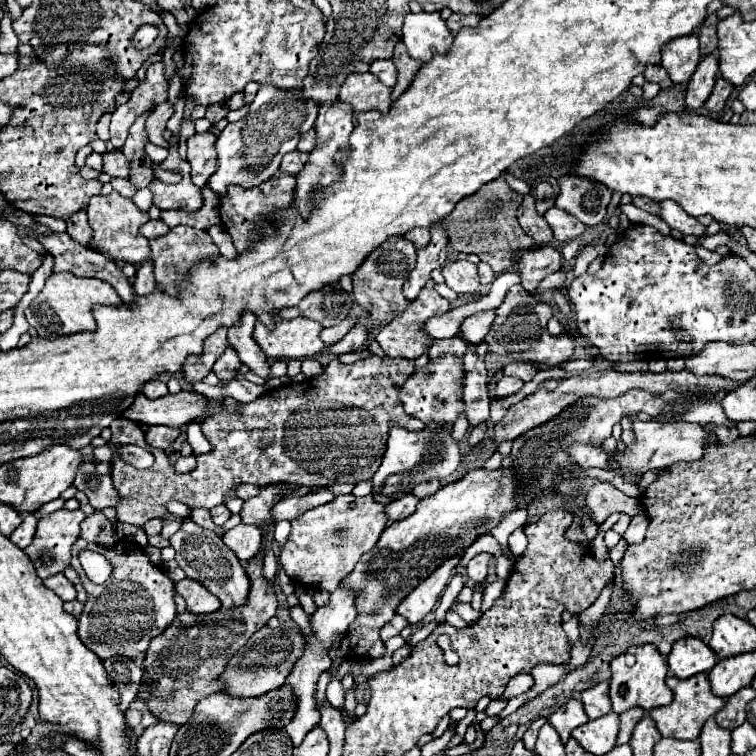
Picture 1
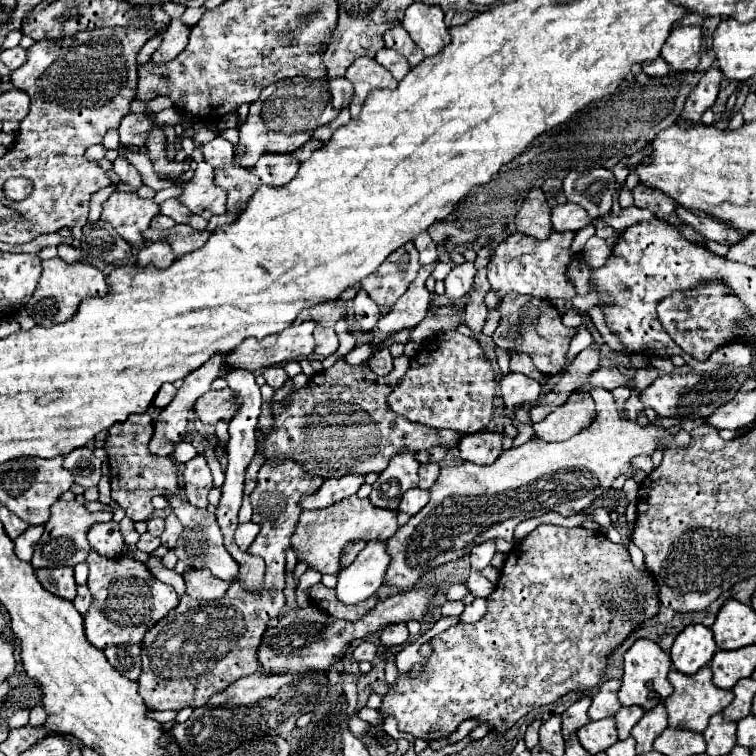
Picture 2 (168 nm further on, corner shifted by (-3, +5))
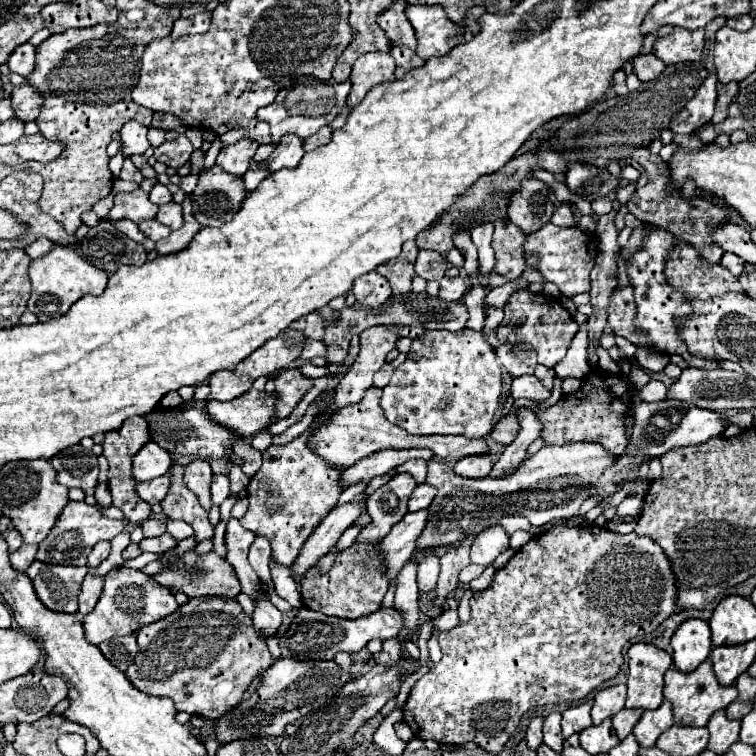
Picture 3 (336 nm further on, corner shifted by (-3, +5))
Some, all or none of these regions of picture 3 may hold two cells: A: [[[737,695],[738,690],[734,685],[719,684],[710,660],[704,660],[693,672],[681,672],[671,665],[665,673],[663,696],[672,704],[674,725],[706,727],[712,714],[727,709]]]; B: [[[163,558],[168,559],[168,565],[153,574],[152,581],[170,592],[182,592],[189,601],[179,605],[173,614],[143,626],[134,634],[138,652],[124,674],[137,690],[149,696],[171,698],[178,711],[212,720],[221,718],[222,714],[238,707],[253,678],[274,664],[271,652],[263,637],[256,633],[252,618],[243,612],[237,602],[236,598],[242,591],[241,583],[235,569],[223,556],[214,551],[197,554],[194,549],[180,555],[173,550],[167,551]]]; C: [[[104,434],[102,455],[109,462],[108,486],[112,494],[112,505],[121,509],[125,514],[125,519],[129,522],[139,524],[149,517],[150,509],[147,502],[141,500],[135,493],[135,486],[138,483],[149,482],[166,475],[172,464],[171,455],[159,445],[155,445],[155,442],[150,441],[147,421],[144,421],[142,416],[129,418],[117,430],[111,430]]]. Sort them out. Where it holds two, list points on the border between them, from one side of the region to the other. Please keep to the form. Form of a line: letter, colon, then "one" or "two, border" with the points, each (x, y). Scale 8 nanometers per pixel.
A: one
B: two, border (235, 598), (201, 596), (189, 599)
C: two, border (149, 441), (131, 459), (130, 473), (137, 483)

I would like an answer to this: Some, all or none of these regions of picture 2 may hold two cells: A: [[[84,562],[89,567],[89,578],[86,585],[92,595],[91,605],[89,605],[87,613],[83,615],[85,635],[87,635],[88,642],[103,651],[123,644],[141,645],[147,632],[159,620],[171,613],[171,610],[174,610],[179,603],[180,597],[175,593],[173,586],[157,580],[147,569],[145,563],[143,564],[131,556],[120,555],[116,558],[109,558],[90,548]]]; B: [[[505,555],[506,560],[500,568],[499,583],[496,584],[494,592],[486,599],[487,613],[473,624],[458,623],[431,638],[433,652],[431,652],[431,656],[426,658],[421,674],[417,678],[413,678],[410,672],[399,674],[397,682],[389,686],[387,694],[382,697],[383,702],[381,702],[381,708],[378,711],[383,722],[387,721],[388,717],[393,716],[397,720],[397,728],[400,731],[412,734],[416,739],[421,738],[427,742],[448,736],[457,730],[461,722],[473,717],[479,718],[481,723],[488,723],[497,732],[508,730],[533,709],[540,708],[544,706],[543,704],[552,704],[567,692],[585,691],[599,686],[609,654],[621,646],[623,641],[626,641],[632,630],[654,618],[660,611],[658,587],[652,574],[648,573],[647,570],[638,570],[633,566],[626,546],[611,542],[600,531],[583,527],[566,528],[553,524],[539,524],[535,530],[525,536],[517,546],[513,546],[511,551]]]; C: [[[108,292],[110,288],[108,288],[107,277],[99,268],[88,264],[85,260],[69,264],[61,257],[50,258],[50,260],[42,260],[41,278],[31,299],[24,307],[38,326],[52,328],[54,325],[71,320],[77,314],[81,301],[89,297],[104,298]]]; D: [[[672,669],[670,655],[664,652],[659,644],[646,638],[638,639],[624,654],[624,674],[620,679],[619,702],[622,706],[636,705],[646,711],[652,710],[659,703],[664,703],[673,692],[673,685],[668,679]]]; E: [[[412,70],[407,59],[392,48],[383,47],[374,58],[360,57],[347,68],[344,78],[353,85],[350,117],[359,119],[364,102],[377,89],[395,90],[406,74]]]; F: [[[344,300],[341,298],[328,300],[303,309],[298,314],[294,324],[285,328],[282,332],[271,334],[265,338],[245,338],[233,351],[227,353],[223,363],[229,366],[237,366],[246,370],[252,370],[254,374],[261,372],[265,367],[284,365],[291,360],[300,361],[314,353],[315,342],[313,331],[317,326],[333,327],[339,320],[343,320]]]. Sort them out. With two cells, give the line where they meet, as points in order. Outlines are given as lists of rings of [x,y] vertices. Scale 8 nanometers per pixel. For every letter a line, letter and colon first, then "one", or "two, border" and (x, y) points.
A: one
B: one
C: one
D: one
E: two, border (374, 58), (386, 69), (397, 82)
F: two, border (294, 323), (304, 319), (312, 319), (318, 325)

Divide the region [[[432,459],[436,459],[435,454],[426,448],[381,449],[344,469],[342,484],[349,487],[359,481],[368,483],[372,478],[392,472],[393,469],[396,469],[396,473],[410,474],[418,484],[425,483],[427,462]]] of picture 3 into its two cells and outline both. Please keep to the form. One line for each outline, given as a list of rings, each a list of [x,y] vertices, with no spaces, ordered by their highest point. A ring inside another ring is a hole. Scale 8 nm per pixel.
[[[426,448],[381,449],[366,456],[366,458],[360,458],[358,462],[355,462],[355,465],[344,469],[342,471],[342,484],[344,484],[344,487],[349,487],[352,484],[359,483],[359,481],[368,483],[372,478],[392,472],[400,464],[413,459],[429,461],[436,459],[436,456]]]
[[[413,459],[397,466],[396,473],[410,474],[418,484],[426,482],[427,460]]]

